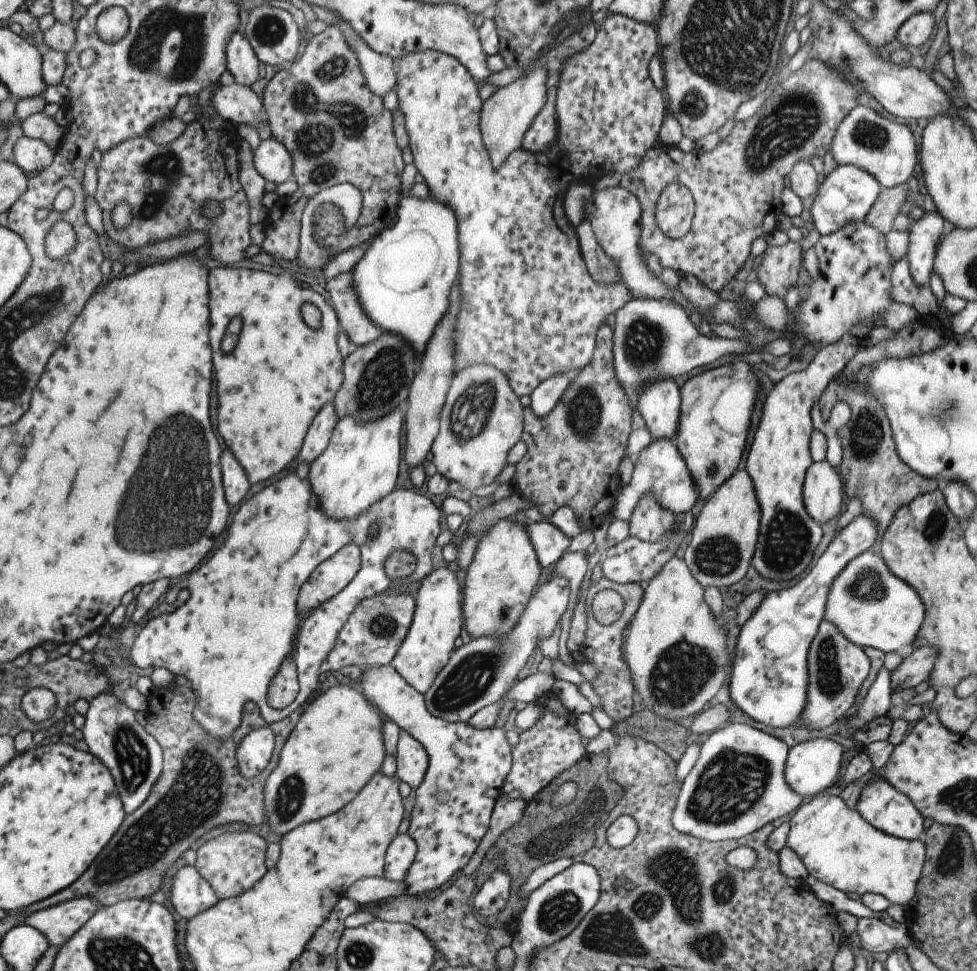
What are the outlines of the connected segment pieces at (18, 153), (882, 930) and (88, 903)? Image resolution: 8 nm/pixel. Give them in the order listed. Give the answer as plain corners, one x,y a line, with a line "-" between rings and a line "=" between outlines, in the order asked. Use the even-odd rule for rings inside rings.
23,136
15,142
12,152
14,164
23,172
47,168
54,155
54,151
44,142
=
859,917
856,920
855,934
860,948
869,952
889,952
894,948
904,948
912,942
904,922
892,927
883,924
878,918
=
77,897
31,913
24,923
40,932
48,945
62,945
99,908
87,897

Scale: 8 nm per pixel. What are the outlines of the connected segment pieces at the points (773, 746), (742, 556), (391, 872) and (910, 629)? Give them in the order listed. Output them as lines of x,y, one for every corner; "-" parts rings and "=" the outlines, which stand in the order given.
733,723
718,728
700,744
698,759
682,780
676,805
671,813
671,824
681,834
707,842
732,841
751,834
775,818
793,812
801,804
798,795
784,779
784,764
788,748
779,738
767,735
747,724
=
744,470
736,471
695,510
683,559
691,576
702,587
728,587
739,582
750,567
760,527
759,519
760,510
753,483
=
399,833
391,839
384,856
384,878
401,881
416,853
414,839
409,833
=
867,549
862,553
859,553
856,557
853,557
845,566
841,569
841,572
838,572
833,579
833,582
829,585
827,596
824,604
824,613
822,616
823,621
831,623
837,630
849,641
857,646
871,647
877,650
880,650
884,653
890,652
899,652
901,648
905,646
912,646
915,635
918,633
919,627
921,626
922,620
924,617
924,606
919,598
919,595
909,586
905,581
902,581
900,578
897,578
888,568
887,565
883,562
879,552
874,553
873,550

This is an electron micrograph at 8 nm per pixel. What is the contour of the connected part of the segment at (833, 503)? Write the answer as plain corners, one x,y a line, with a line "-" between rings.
825,459
821,462
812,462
809,465
802,482
802,501
807,514
819,526
839,514
841,502
843,502
843,491
845,491
841,488
842,482
841,476
835,473
835,470

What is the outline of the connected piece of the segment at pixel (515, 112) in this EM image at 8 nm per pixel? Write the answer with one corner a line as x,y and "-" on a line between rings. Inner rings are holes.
537,67
521,75
511,84
498,87
497,91
482,102
478,129
494,169
513,160
517,150
521,148
523,134
543,106
545,93
546,70
543,67

